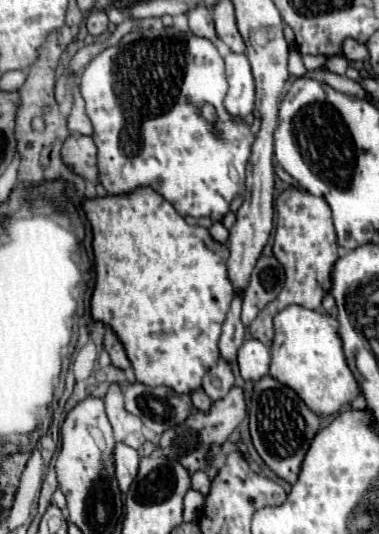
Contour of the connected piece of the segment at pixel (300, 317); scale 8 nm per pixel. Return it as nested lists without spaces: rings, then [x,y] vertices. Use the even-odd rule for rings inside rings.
[[[288,306],[276,314],[274,332],[274,342],[270,346],[270,376],[296,390],[312,412],[318,416],[336,414],[360,394],[360,386],[346,364],[342,338],[338,334],[338,320],[334,316],[324,310]]]

